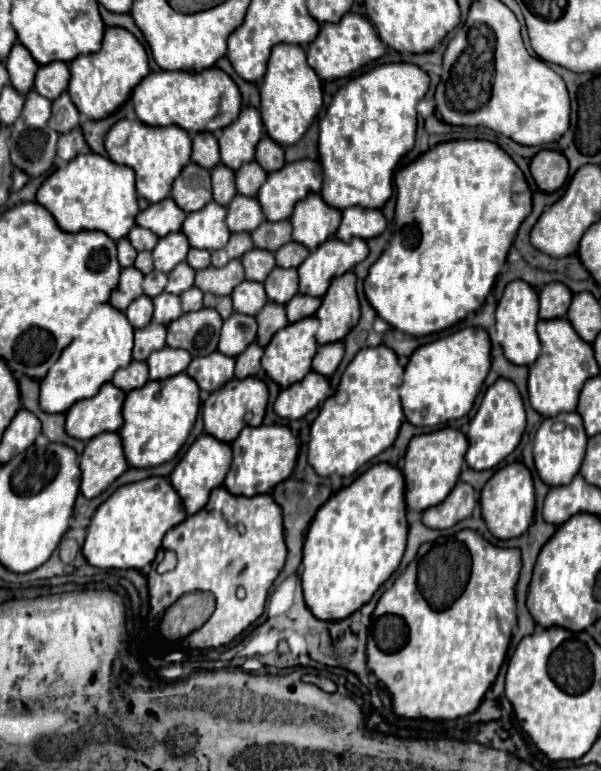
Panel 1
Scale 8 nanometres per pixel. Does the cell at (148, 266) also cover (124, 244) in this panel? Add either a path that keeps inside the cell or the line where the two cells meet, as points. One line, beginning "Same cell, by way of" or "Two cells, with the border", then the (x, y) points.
Two cells, with the border (134, 265), (134, 262), (136, 261), (138, 255), (138, 251)

